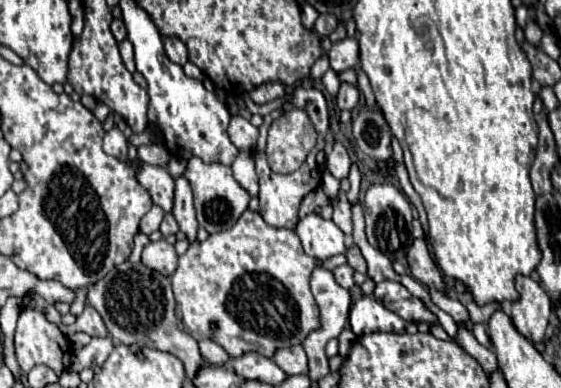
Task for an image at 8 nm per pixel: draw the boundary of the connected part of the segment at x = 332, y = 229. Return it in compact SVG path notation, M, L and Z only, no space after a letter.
M308 213L306 217L298 219L296 233L302 241L306 255L314 259L328 259L332 255L344 253L344 233L332 223L322 219L318 213Z

